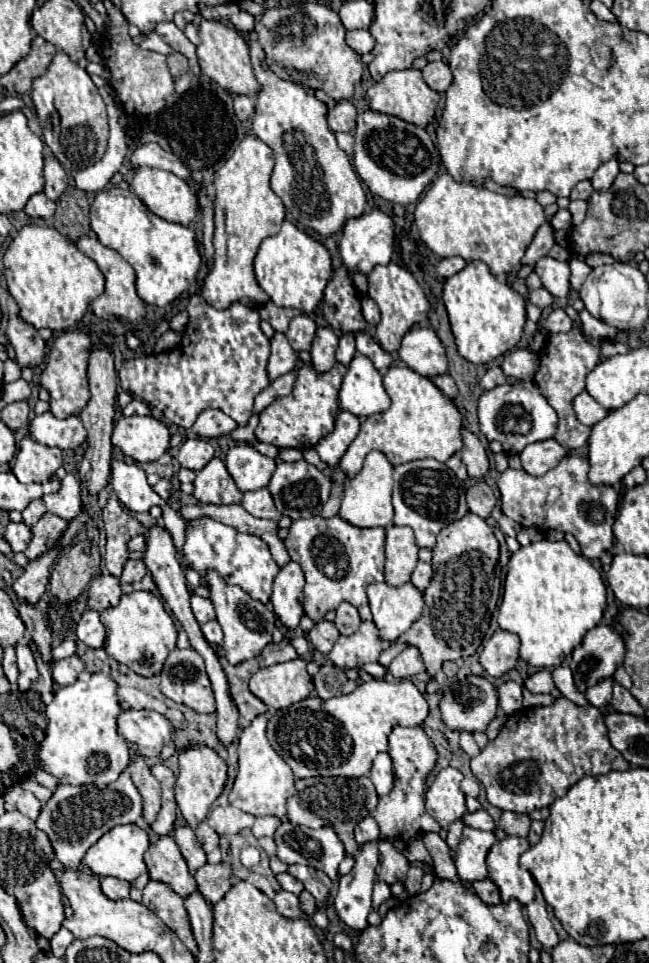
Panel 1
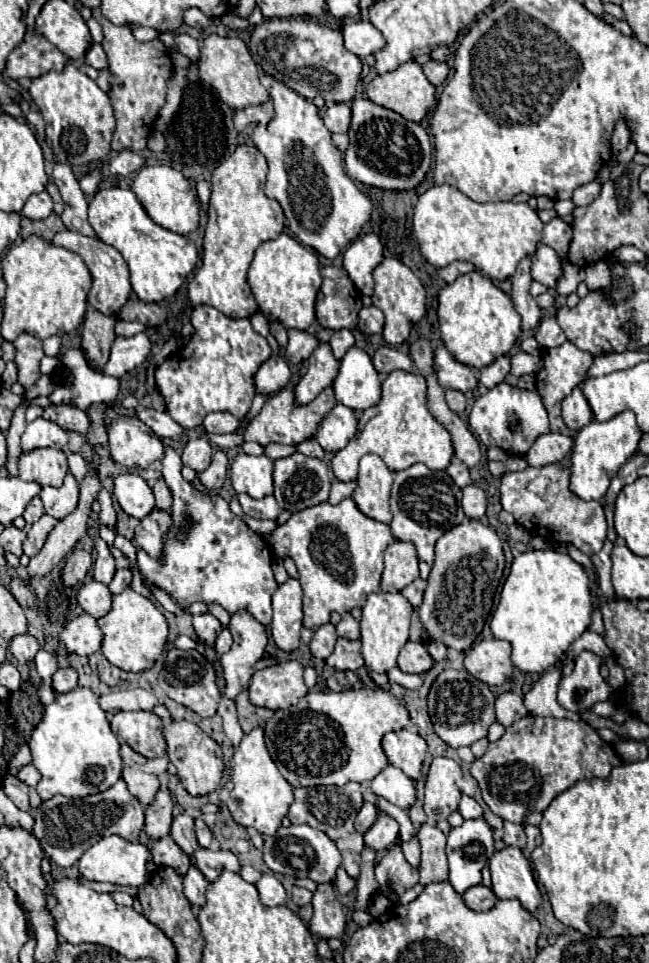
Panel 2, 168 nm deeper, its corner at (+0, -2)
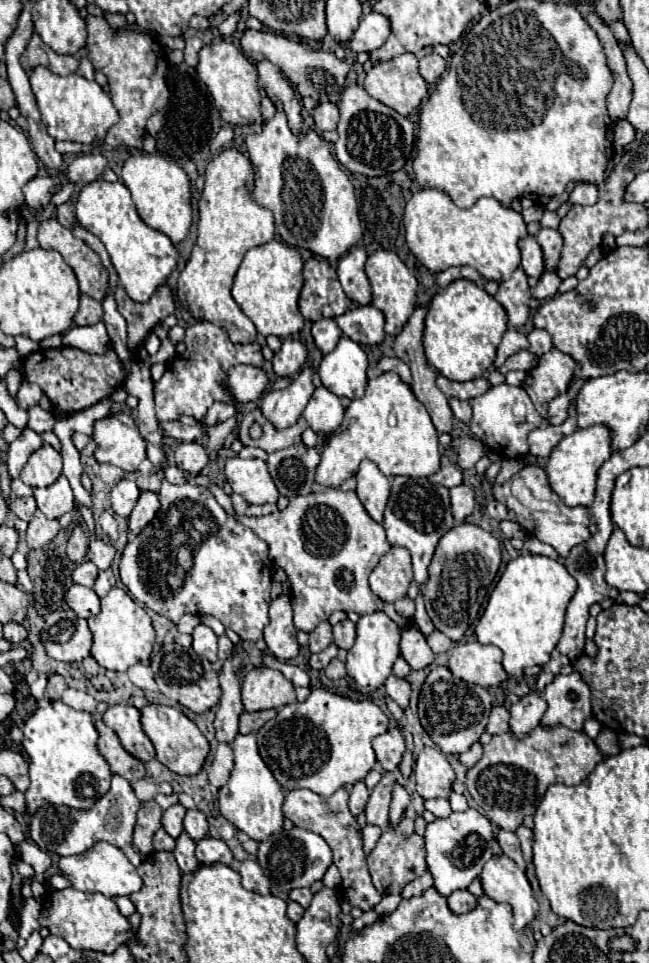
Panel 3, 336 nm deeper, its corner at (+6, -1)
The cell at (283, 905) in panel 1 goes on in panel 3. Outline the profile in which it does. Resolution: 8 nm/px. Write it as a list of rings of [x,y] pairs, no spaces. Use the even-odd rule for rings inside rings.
[[[243,861],[241,867],[239,867],[239,875],[241,875],[241,883],[245,889],[249,891],[257,891],[261,895],[267,895],[271,893],[269,891],[269,881],[265,879],[265,875],[261,875],[261,867],[257,861]]]

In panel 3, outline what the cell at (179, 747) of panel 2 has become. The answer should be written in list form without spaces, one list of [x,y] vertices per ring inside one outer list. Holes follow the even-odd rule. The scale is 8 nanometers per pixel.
[[[147,703],[141,709],[141,725],[147,737],[153,741],[153,747],[157,751],[157,759],[169,767],[171,771],[179,775],[197,775],[199,769],[205,763],[205,757],[209,753],[209,743],[205,735],[199,731],[199,727],[183,715],[183,711],[169,707],[169,705],[157,705],[157,703]]]

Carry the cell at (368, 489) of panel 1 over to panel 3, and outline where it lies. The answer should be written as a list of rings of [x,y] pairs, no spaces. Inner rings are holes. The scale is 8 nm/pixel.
[[[365,459],[357,473],[357,497],[371,515],[373,521],[383,523],[383,511],[391,493],[391,481],[379,471],[379,467]]]

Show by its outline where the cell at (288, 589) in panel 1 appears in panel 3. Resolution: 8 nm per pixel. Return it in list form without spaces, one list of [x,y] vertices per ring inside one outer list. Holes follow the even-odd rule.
[[[279,595],[269,605],[269,625],[263,631],[267,649],[279,659],[287,661],[297,657],[297,629],[293,627],[293,609],[287,595]]]

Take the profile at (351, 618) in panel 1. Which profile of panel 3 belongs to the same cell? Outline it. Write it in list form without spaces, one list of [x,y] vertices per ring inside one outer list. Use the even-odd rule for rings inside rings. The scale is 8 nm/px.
[[[345,619],[337,625],[333,625],[333,635],[335,635],[335,645],[349,651],[355,643],[355,625],[349,619]]]

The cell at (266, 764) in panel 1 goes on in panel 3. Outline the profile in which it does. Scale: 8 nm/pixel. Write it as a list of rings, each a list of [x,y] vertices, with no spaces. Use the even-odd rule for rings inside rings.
[[[253,733],[237,735],[237,739],[233,741],[233,753],[235,767],[231,771],[229,783],[219,789],[219,811],[229,823],[233,823],[235,829],[247,833],[253,841],[265,841],[269,839],[269,835],[283,829],[283,789],[263,763]]]

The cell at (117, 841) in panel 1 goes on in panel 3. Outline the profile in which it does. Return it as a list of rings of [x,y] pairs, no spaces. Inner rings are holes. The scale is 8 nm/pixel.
[[[95,843],[89,851],[73,857],[59,857],[59,869],[61,873],[71,881],[71,887],[83,893],[103,893],[107,897],[117,897],[117,895],[131,895],[141,889],[141,877],[137,869],[129,863],[123,851],[113,847],[111,843]]]

